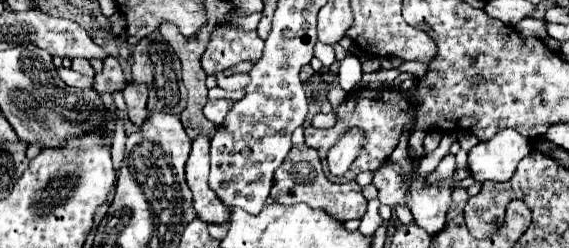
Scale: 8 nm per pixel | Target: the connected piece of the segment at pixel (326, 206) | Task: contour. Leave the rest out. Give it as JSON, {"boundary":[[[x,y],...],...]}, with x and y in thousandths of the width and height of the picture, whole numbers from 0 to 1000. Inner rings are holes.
{"boundary":[[[538,577],[517,585],[510,601],[510,617],[503,625],[503,641],[496,649],[496,665],[485,681],[482,698],[482,746],[478,746],[478,778],[482,810],[496,819],[496,827],[517,827],[517,819],[538,819],[552,843],[566,843],[573,851],[580,875],[587,875],[591,891],[612,891],[612,883],[636,883],[636,867],[643,859],[643,794],[636,786],[636,754],[626,730],[612,730],[612,738],[583,738],[573,722],[559,617],[548,609],[548,593],[541,593]]]}

